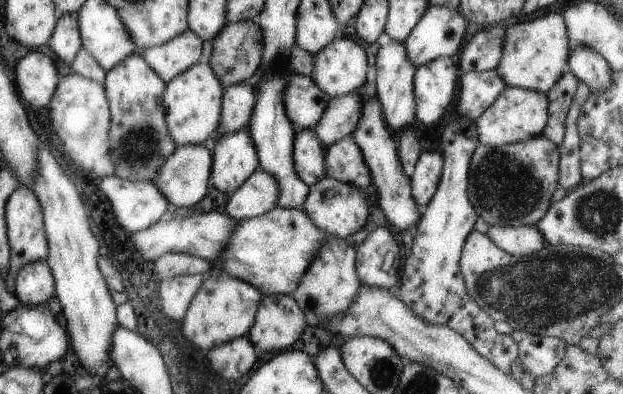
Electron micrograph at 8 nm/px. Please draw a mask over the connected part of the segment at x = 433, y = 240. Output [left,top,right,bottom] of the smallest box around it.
[395,117,518,374]

